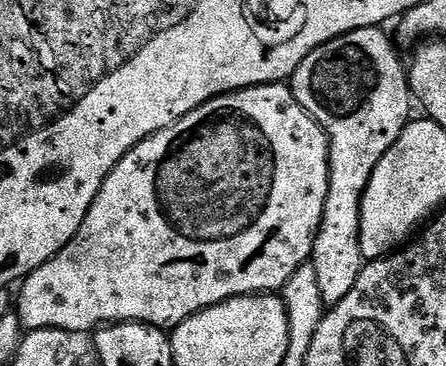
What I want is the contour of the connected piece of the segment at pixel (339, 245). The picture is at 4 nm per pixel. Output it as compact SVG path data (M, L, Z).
M382 27L358 28L344 36L333 38L297 66L289 87L295 93L297 102L319 123L327 134L329 150L329 194L325 198L325 210L315 231L315 241L311 247L309 263L317 270L317 287L321 290L324 305L341 302L357 282L364 266L364 258L359 246L359 207L363 205L363 191L367 189L369 178L381 162L381 158L401 138L404 128L412 119L413 97L411 85L407 82L408 69L399 61L395 53L396 41L383 33Z

